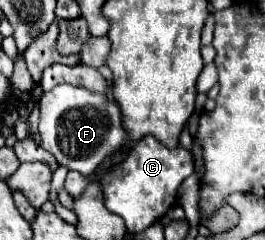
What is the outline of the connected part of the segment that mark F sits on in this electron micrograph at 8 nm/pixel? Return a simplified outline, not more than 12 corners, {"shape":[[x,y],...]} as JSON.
{"shape":[[104,93],[40,99],[42,147],[82,175],[126,143]]}

